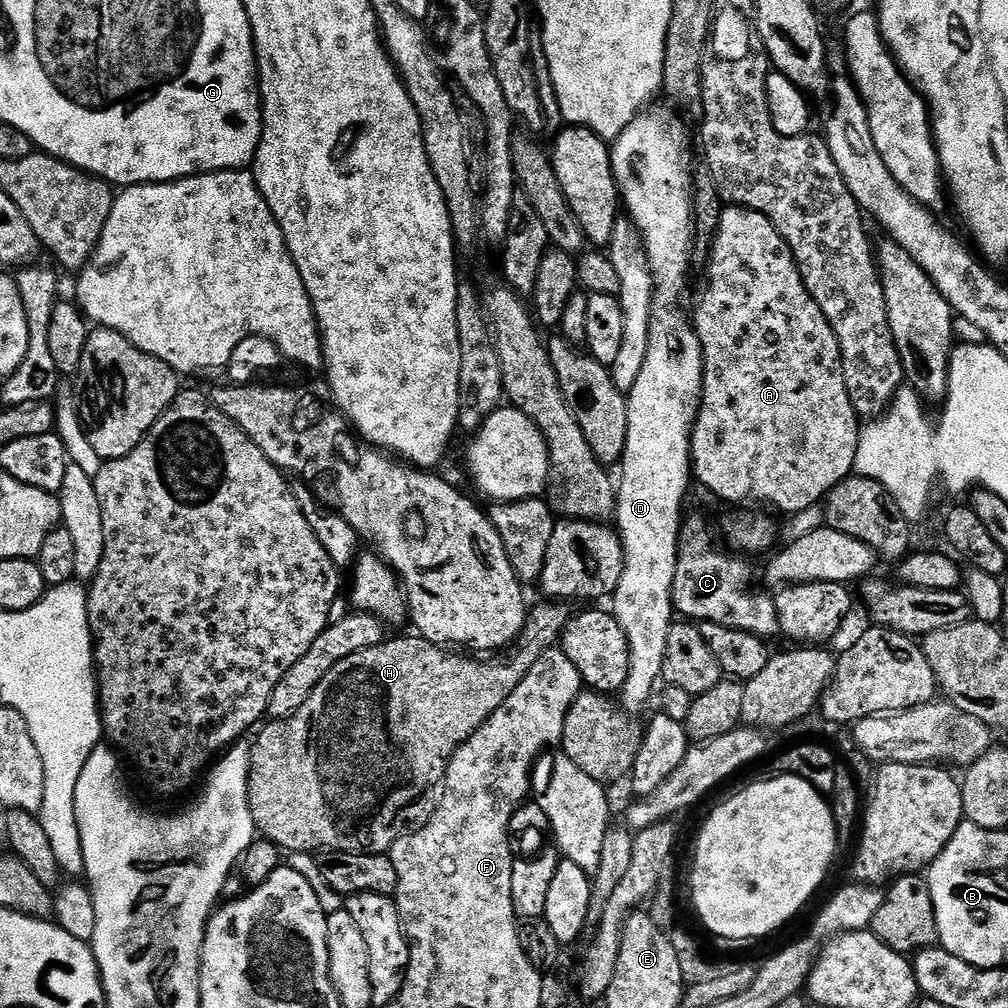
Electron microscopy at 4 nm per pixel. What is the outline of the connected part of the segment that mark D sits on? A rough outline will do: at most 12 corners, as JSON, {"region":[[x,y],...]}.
{"region":[[649,107],[611,141],[644,238],[650,346],[628,398],[611,611],[623,707],[657,691],[704,351],[680,299],[692,140]]}

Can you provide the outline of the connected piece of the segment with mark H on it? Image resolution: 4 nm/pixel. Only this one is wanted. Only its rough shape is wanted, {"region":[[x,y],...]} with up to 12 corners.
{"region":[[574,615],[512,664],[400,636],[338,662],[251,741],[281,850],[383,856],[458,746]]}

